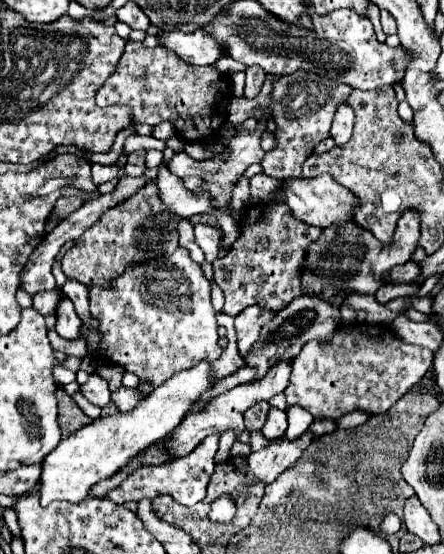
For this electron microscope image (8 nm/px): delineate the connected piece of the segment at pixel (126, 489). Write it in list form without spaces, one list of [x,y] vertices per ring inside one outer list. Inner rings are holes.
[[[212,434],[212,438],[204,438],[204,442],[200,442],[200,446],[196,446],[196,450],[192,450],[192,454],[188,454],[184,458],[176,458],[176,460],[171,460],[159,466],[139,468],[120,486],[112,490],[106,498],[116,502],[116,504],[124,504],[128,500],[142,500],[142,498],[150,498],[152,500],[158,494],[170,494],[178,502],[182,502],[184,506],[194,506],[194,504],[202,502],[206,498],[208,480],[210,480],[210,476],[214,472],[214,454],[218,450],[218,440],[220,440],[220,434]]]

